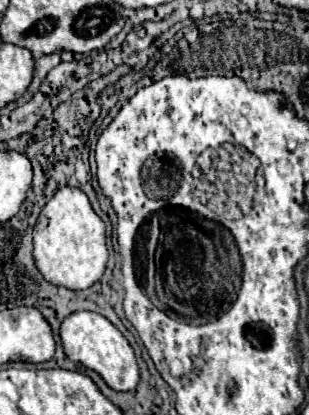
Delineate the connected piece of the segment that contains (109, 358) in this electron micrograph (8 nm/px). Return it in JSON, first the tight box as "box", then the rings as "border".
{"box":[60,310,140,392],"border":[[[88,310],[70,314],[68,318],[64,318],[64,322],[60,326],[60,338],[64,344],[66,356],[74,362],[80,362],[80,364],[96,370],[112,390],[126,392],[126,390],[136,388],[136,384],[140,380],[140,370],[138,370],[134,348],[130,346],[126,336],[102,314],[88,312]]]}

